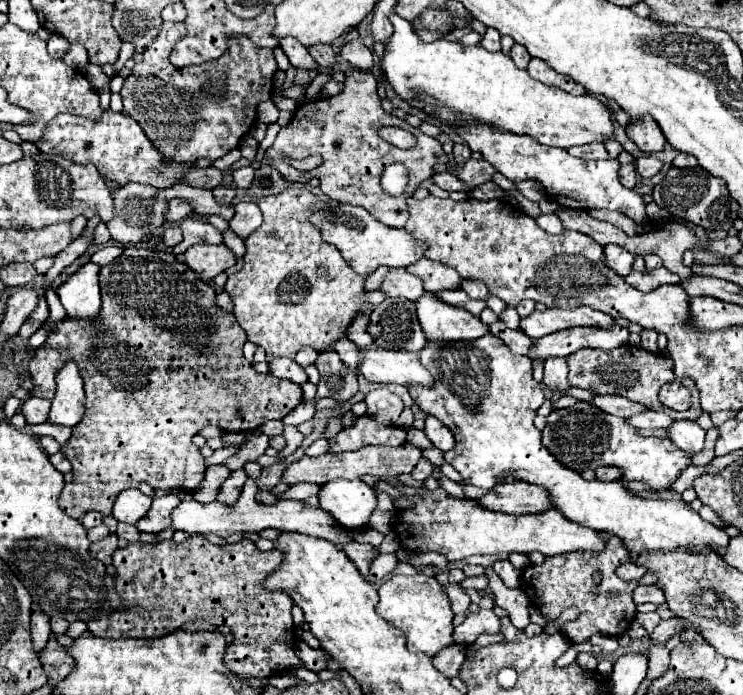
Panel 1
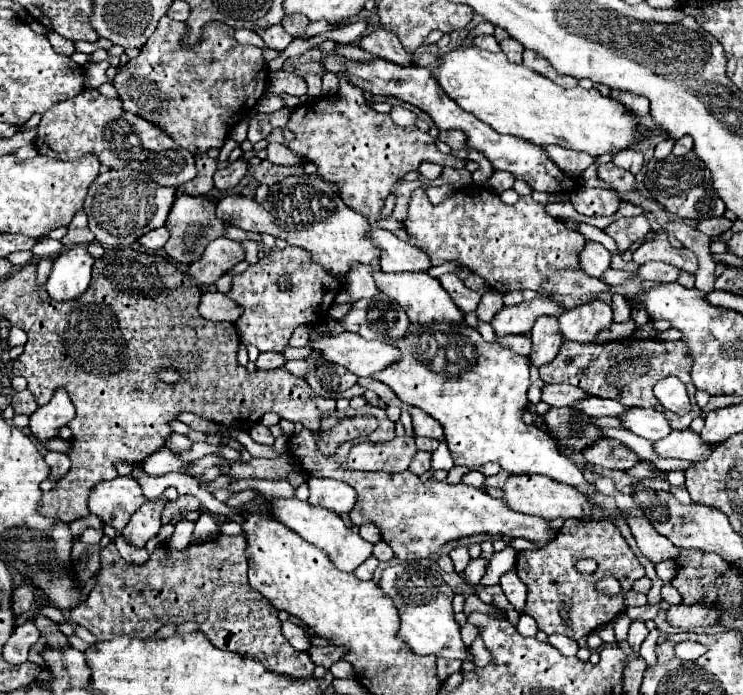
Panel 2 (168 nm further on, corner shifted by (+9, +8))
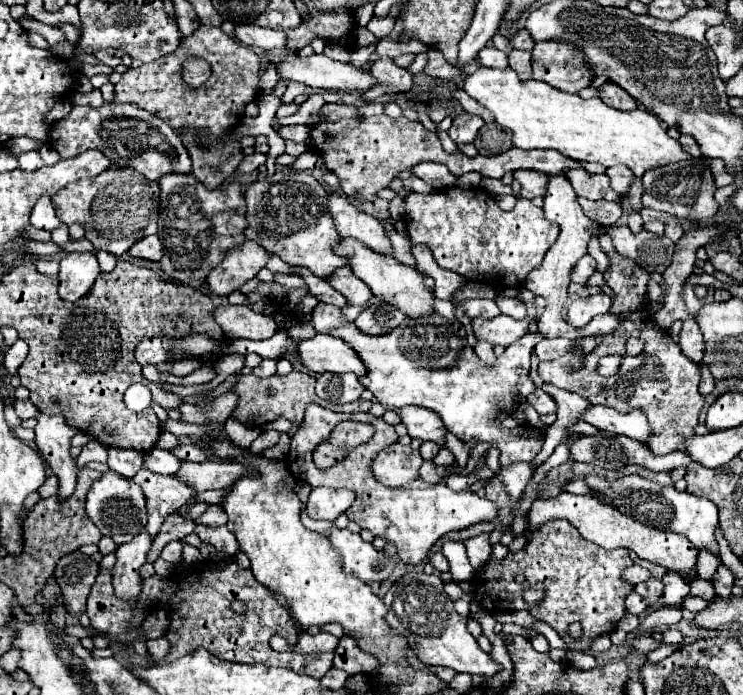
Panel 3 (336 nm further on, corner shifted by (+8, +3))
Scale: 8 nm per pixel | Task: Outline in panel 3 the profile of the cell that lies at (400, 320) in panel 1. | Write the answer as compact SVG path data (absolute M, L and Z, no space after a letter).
M380 303L380 305L370 305L368 309L364 309L354 323L366 335L382 335L396 329L404 319L406 319L404 313Z

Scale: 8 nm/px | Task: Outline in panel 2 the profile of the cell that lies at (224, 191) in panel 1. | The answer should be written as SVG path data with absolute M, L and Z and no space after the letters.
M245 158L231 162L227 168L219 168L215 172L215 188L227 190L227 188L237 186L241 182L241 178L245 176L245 172L247 172L247 160Z

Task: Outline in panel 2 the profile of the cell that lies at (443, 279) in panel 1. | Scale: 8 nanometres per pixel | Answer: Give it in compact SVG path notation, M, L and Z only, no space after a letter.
M371 226L369 238L373 240L375 248L381 252L379 254L379 266L383 272L427 272L431 268L431 260L423 250L415 248L409 240L399 240L395 234L391 234L385 228Z

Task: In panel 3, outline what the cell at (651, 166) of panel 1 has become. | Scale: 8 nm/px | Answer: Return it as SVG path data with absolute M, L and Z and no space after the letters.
M614 165L606 169L606 175L610 177L610 185L614 191L618 193L628 193L630 181L634 181L634 173L630 173L630 169L626 169L624 165Z

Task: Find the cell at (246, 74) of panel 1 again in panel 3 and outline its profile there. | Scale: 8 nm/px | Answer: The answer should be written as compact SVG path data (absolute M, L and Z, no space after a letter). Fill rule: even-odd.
M200 25L190 37L182 37L180 45L174 53L160 57L158 61L144 63L138 69L130 67L122 75L122 79L114 85L114 101L134 103L144 111L154 113L156 117L166 121L178 135L184 135L184 133L194 135L198 145L208 145L212 141L220 141L222 135L226 135L234 125L238 125L242 121L246 105L252 103L258 93L260 93L260 55L254 53L250 47L238 43L236 39L228 37L220 27L208 27L208 25ZM186 59L204 59L210 63L212 75L206 81L206 85L202 85L198 89L186 85L186 81L182 79L182 63Z

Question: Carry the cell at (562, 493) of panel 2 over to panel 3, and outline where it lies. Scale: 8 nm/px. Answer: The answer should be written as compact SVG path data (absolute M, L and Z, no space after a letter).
M562 491L556 497L548 497L548 499L538 497L532 503L530 511L528 511L528 527L530 527L530 531L536 531L544 523L556 521L556 519L570 521L580 531L580 535L584 535L584 539L588 539L588 541L592 541L592 543L596 543L596 545L600 545L604 549L616 549L616 547L630 549L630 551L638 553L638 557L648 559L648 561L658 563L658 565L664 565L666 569L674 569L676 573L680 573L680 577L690 581L688 573L696 565L698 551L690 545L690 541L686 537L680 537L680 535L670 533L670 531L660 531L660 529L642 525L636 519L632 519L630 515L620 513L612 505L604 505L598 499L588 497L588 495L572 495L572 493L566 493L566 491Z

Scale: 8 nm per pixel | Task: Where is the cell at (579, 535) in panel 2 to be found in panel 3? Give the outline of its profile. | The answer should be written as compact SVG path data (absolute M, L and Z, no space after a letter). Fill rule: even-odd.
M550 521L532 533L532 539L522 551L508 553L506 559L500 561L489 559L484 573L474 573L472 581L476 591L482 595L480 601L486 611L498 613L526 609L534 615L534 619L548 623L564 639L568 649L586 651L598 635L612 633L626 613L624 599L634 587L622 579L622 573L632 565L634 561L626 549L606 551L596 543L586 541L568 521ZM516 575L524 575L524 583L518 585L514 581ZM536 585L544 585L544 599L536 605L528 605L524 601L524 593ZM574 621L578 621L584 629L584 637L578 641L566 633L566 627Z

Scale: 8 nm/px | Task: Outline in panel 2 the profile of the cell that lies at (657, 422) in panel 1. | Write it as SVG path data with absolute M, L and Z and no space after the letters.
M587 396L585 400L579 400L573 404L575 410L587 416L619 416L627 408L617 404L617 400L601 400L597 396Z

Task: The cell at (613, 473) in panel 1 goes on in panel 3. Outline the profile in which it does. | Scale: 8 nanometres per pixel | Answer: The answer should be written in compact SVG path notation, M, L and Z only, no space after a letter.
M600 431L596 435L582 435L578 441L572 443L570 447L572 451L572 461L582 461L582 463L592 463L596 467L602 467L602 469L622 469L626 465L640 465L640 467L646 467L650 471L672 471L676 467L688 467L692 463L690 455L686 457L686 453L682 451L674 451L674 453L668 453L668 455L654 455L650 453L650 449L630 437L624 437L624 435L616 435L616 433L606 433L606 431Z

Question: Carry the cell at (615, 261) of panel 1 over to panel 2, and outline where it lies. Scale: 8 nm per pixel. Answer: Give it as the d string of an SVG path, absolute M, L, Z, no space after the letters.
M587 242L579 254L579 264L581 264L581 270L587 274L587 276L593 276L593 278L599 278L607 268L609 268L609 260L611 260L611 254L605 250L603 244L597 244L597 242Z

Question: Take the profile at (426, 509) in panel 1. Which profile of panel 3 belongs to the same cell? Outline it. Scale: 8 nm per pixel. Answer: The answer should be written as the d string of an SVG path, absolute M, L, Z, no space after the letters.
M310 403L302 425L292 435L292 445L286 455L288 469L298 481L308 483L310 487L326 485L326 487L346 487L346 489L354 491L358 505L352 505L348 509L348 519L358 523L362 529L368 529L374 537L382 537L386 543L394 545L398 551L398 557L404 563L408 563L408 565L422 563L426 559L426 555L430 553L432 545L450 531L460 531L460 529L466 529L466 527L482 523L482 521L498 519L496 503L482 499L472 491L452 491L444 483L430 485L430 483L424 483L420 478L400 488L386 487L386 485L378 483L370 473L370 461L378 451L396 443L398 433L384 419L378 419L370 413L356 413L350 417L352 417L352 421L372 423L376 427L374 437L368 443L352 449L348 453L348 457L344 459L344 463L338 463L336 467L330 467L330 469L318 469L312 463L312 449L330 435L330 431L334 429L336 423L342 421L342 413L334 413L316 403Z

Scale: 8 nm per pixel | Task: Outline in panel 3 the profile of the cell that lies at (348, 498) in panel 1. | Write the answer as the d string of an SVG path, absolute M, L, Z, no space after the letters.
M316 487L310 493L306 503L306 511L312 519L336 521L350 505L354 503L354 493L348 489L332 489L332 487Z

